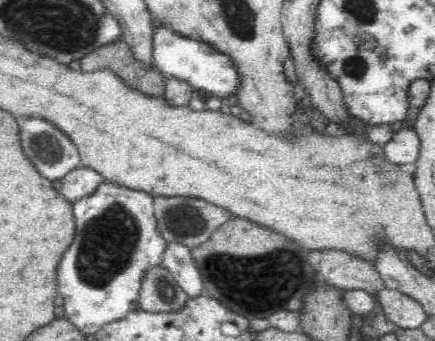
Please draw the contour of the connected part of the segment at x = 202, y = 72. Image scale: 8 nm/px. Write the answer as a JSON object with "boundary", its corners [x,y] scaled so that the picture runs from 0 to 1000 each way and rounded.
{"boundary":[[[354,79],[349,103],[354,191],[379,226],[402,226],[439,252],[444,264],[506,284],[536,282],[545,261],[545,217],[536,179],[462,120],[423,109],[389,79]]]}

